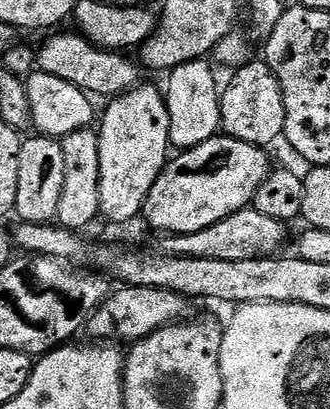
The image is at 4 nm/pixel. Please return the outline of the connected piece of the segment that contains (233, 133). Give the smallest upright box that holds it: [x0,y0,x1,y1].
[220,61,286,148]

